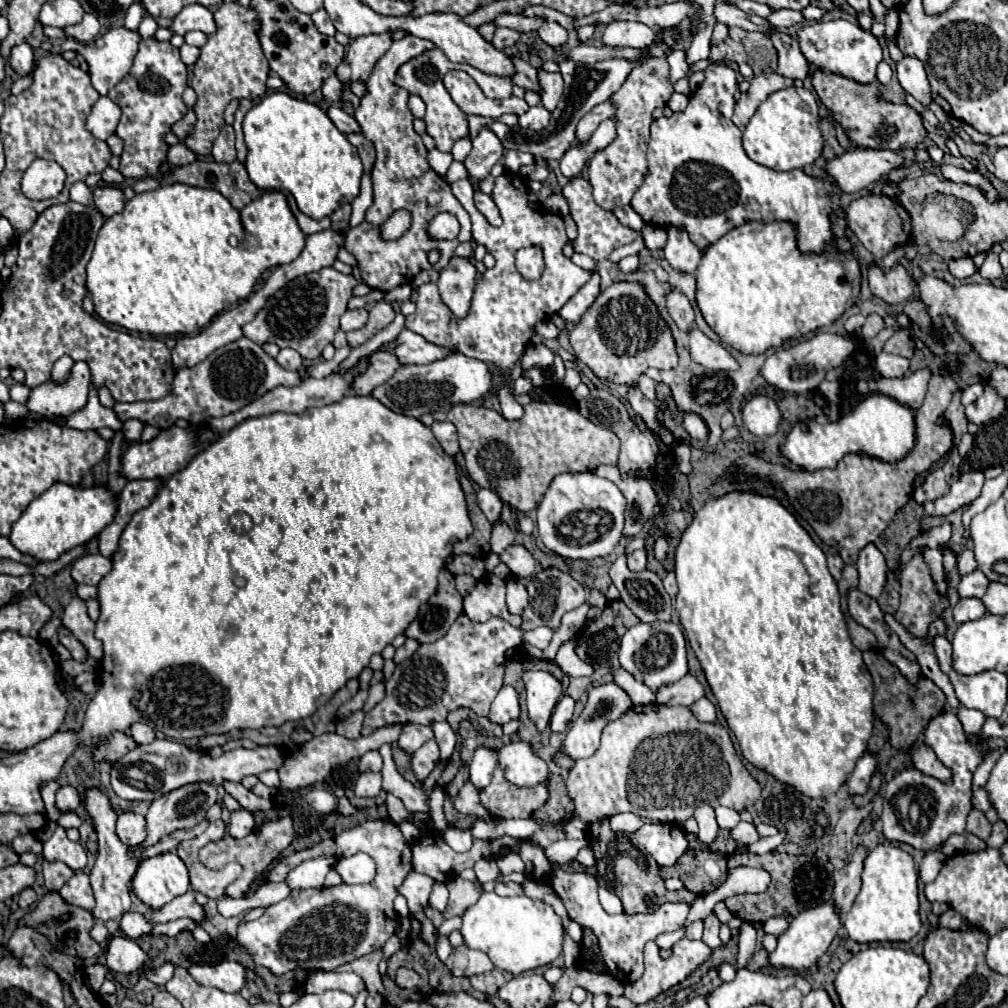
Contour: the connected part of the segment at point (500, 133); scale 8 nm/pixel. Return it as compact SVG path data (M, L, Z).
M616 58L604 60L604 62L594 62L594 64L580 64L580 62L572 62L572 60L560 60L558 66L560 66L560 74L564 78L564 94L562 94L556 110L550 116L550 124L542 132L540 130L538 132L536 130L524 130L520 126L510 128L510 126L506 126L498 120L484 126L500 138L500 142L506 150L520 150L520 152L528 152L532 156L542 156L546 160L560 160L564 156L564 152L576 140L574 132L576 132L576 124L580 122L580 118L584 114L588 114L596 104L606 102L608 96L622 86L622 82L630 74L630 70L636 66L636 62L616 60Z

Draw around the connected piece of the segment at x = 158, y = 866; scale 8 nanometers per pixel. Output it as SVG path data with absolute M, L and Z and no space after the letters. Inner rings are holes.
M164 852L140 860L132 878L134 894L150 908L162 908L188 888L188 870L176 852Z

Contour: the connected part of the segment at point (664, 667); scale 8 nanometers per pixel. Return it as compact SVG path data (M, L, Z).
M654 622L654 624L636 624L626 630L620 642L620 664L624 670L628 670L636 680L644 682L652 690L656 690L662 684L676 682L686 676L688 664L686 664L686 640L678 624L674 622Z

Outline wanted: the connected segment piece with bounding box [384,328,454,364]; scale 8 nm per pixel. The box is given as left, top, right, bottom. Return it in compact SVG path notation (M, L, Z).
M406 328L400 332L396 340L384 344L384 350L396 354L402 360L402 364L430 364L430 362L436 362L440 358L448 358L454 354L452 348L432 344L420 334L410 332Z

